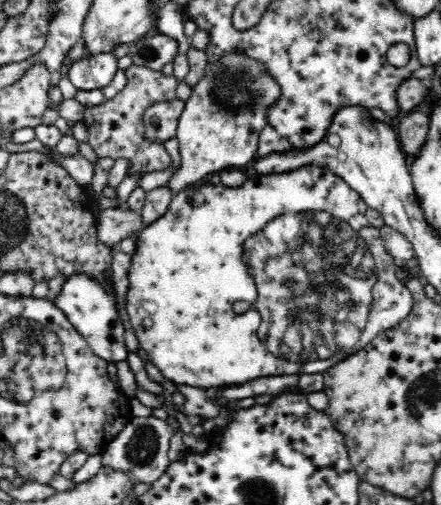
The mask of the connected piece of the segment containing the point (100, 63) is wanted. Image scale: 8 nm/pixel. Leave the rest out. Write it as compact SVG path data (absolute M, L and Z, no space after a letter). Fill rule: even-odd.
M114 51L87 57L78 65L72 63L67 77L80 90L94 90L108 86L118 72L118 59Z

